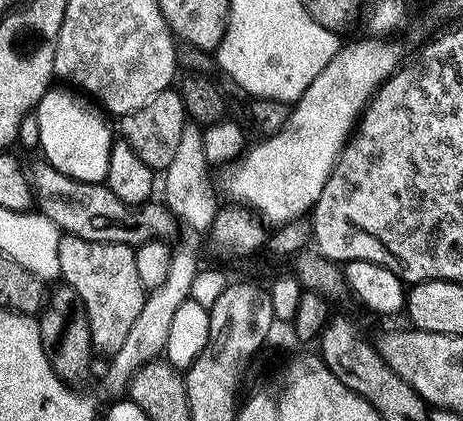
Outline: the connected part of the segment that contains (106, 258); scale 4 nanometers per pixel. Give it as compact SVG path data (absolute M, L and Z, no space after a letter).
M63 235L57 268L63 272L62 280L75 288L83 310L87 312L92 350L98 356L100 353L103 359L110 359L114 353L121 351L121 343L125 343L143 306L145 290L141 279L137 279L134 248Z

